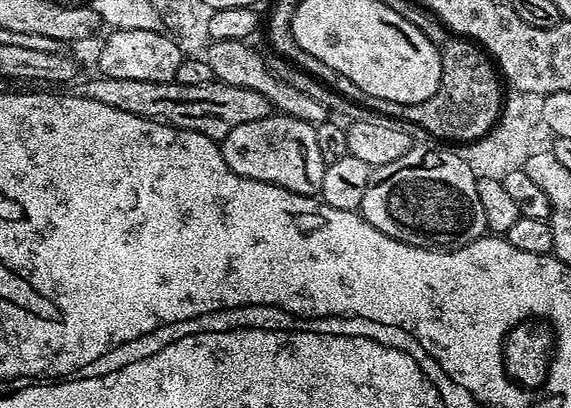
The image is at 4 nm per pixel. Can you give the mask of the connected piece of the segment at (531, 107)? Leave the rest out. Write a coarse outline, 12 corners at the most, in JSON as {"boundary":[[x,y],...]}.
{"boundary":[[509,92],[463,150],[479,179],[523,169],[553,133],[539,93]]}

